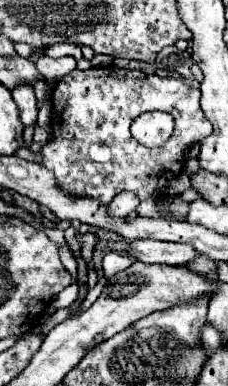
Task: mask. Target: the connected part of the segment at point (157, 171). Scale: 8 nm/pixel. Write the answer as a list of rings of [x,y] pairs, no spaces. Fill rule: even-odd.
[[[116,66],[108,68],[90,68],[90,70],[72,70],[66,74],[62,80],[56,82],[50,94],[52,100],[52,140],[42,146],[40,156],[42,160],[38,162],[46,170],[54,172],[56,184],[70,196],[86,196],[86,198],[96,198],[104,206],[112,202],[112,196],[130,190],[140,198],[138,204],[138,216],[144,218],[174,218],[174,220],[186,220],[188,216],[188,206],[190,202],[182,200],[180,194],[176,196],[166,196],[166,190],[170,182],[182,172],[186,156],[184,152],[188,150],[190,144],[202,142],[210,132],[212,124],[204,116],[200,108],[200,90],[188,86],[180,78],[160,78],[156,74],[145,74],[138,70],[122,70]],[[150,110],[162,110],[172,114],[176,126],[174,134],[170,140],[160,146],[160,148],[146,148],[138,144],[132,134],[130,134],[130,124],[134,118],[138,118],[144,112]],[[160,202],[168,204],[168,212],[160,210]]]

